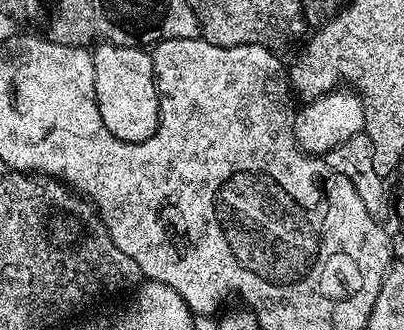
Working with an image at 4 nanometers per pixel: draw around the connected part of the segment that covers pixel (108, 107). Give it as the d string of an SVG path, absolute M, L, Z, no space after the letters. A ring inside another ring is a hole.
M98 43L92 49L95 66L95 98L103 126L115 138L138 144L159 126L159 94L153 77L153 58L144 47L120 48L118 44Z

